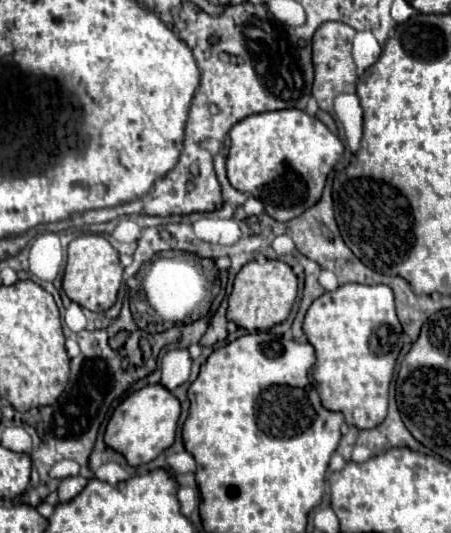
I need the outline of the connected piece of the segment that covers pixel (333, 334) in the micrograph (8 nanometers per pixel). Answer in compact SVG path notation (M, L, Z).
M345 284L333 292L319 296L307 310L303 332L317 352L317 362L313 368L313 378L317 382L317 392L327 410L343 412L345 422L355 428L375 428L387 416L389 384L395 372L395 362L403 346L403 330L395 314L393 290L385 284Z

